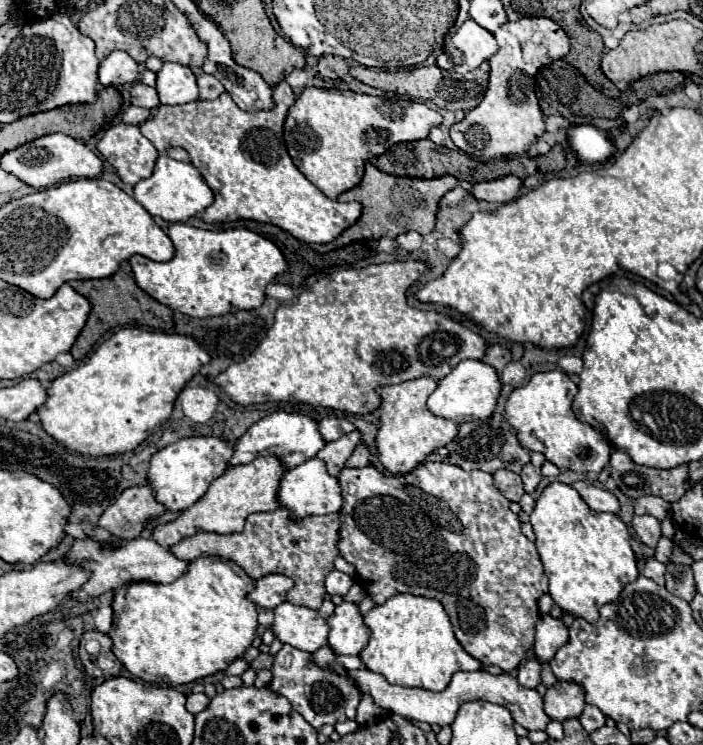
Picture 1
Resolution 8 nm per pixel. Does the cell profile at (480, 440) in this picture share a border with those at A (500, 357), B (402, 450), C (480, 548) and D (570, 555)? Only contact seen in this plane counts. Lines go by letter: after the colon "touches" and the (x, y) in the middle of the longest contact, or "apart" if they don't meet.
A: apart
B: touches (454, 436)
C: touches (469, 470)
D: apart

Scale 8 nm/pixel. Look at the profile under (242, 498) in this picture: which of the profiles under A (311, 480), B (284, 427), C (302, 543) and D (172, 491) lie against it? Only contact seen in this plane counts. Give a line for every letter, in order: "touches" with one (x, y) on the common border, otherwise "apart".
A: touches (278, 487)
B: touches (263, 456)
C: touches (225, 533)
D: touches (206, 490)

